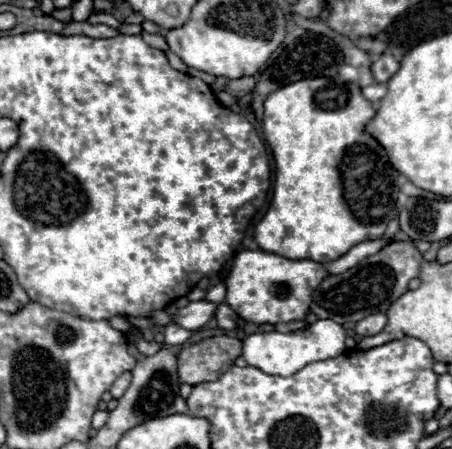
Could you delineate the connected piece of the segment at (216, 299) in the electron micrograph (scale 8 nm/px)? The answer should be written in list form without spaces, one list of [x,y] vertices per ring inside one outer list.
[[[217,283],[207,291],[205,299],[215,304],[223,302],[226,295],[226,287],[224,283]]]

